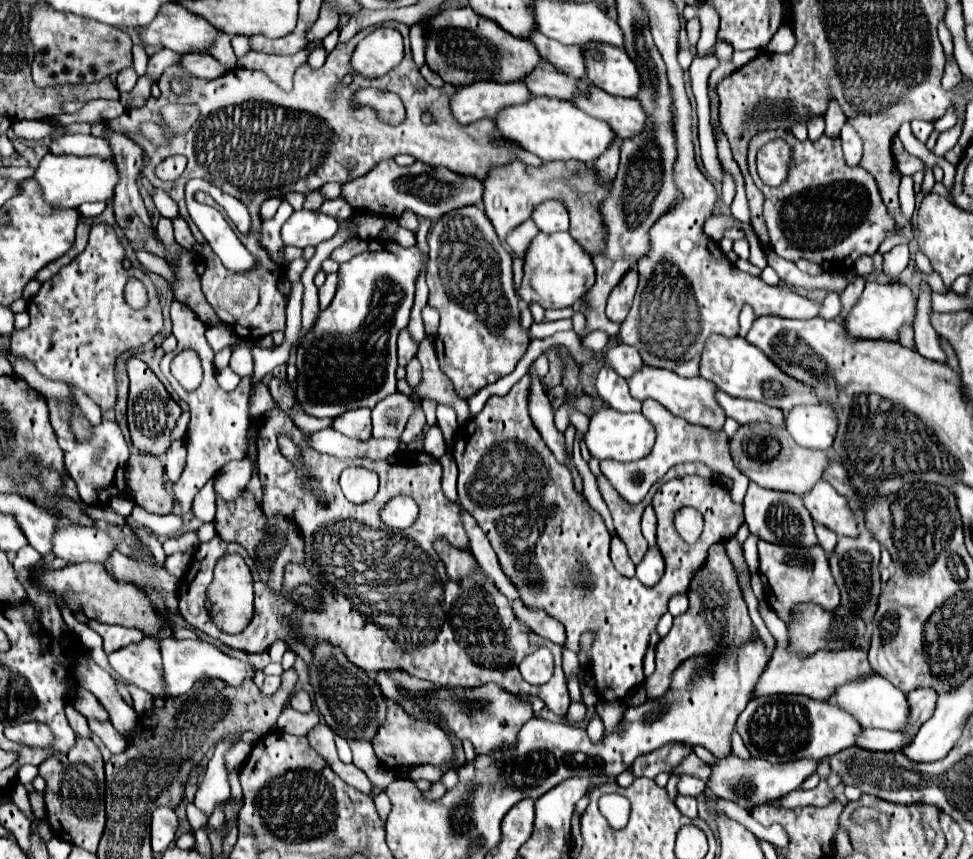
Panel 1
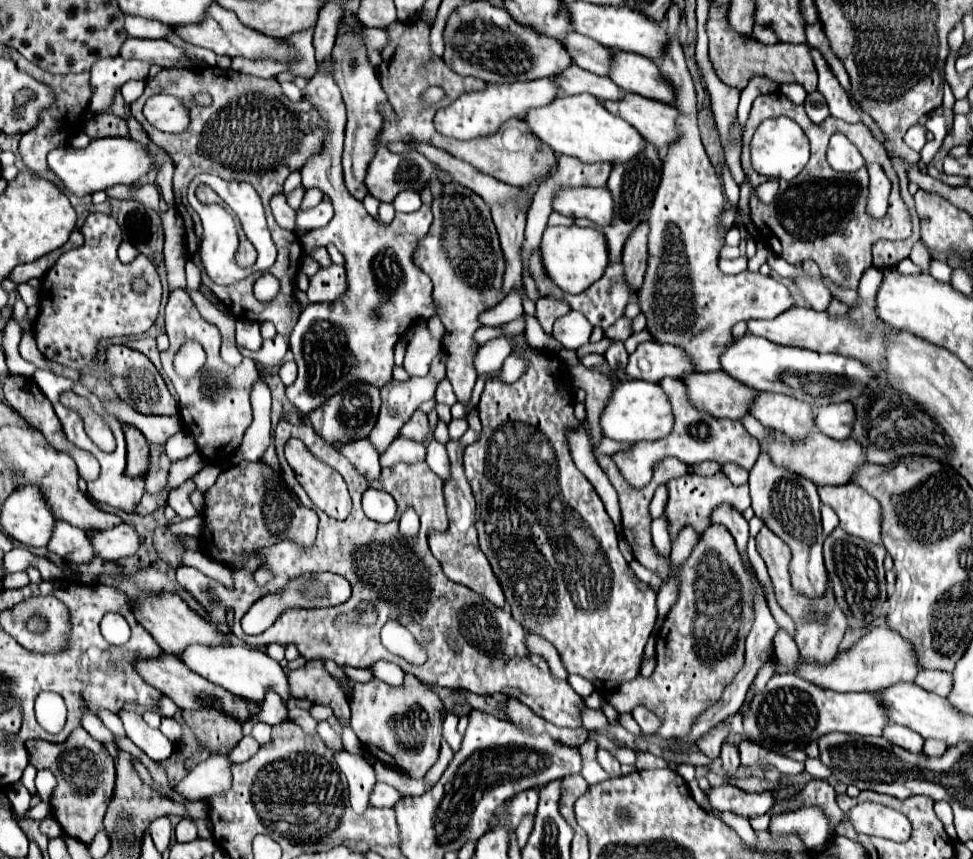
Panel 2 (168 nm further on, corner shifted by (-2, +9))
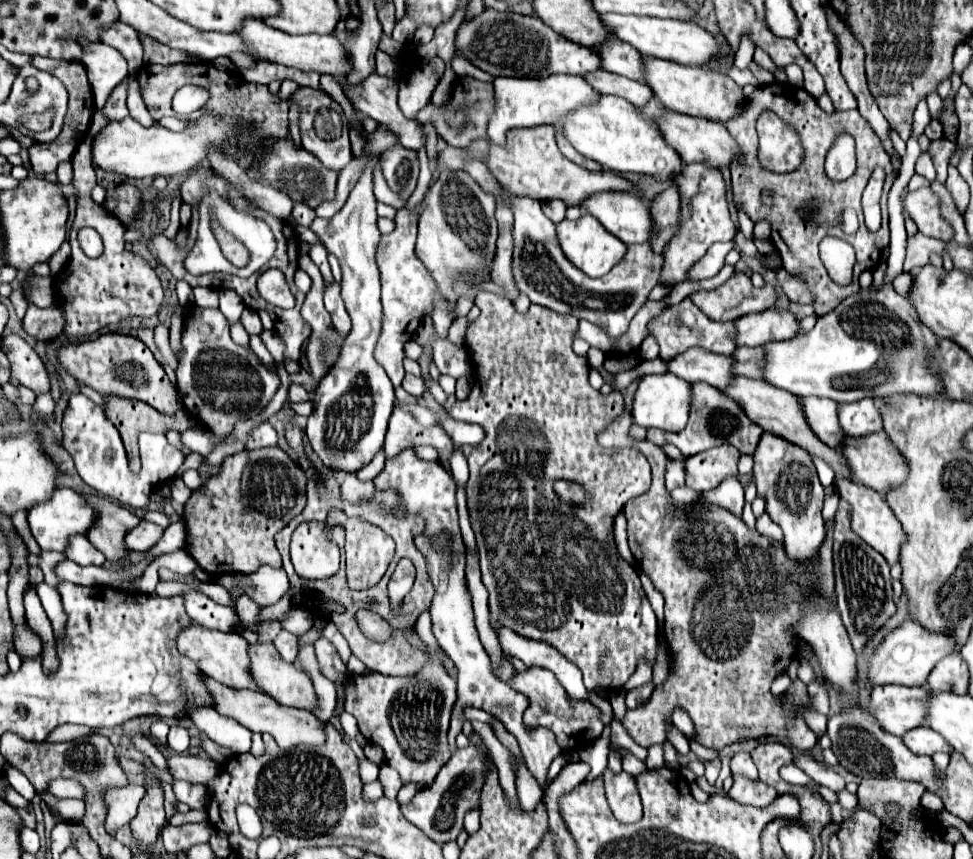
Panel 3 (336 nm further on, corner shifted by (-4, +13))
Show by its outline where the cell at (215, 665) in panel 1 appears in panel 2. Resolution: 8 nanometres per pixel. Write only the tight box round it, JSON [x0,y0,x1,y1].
[180,645,292,705]

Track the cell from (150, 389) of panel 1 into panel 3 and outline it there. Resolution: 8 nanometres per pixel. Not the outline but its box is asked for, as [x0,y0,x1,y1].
[58,333,180,413]

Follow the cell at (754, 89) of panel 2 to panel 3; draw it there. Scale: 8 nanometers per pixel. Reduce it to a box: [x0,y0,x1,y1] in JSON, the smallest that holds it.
[754,49,778,73]

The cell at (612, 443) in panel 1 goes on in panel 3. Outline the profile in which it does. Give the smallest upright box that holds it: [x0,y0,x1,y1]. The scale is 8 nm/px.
[632,373,690,433]

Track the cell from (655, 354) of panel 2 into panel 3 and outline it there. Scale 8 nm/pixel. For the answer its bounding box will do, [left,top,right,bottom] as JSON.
[666,347,734,389]

